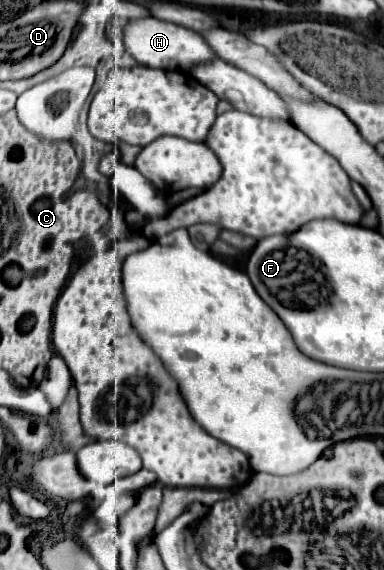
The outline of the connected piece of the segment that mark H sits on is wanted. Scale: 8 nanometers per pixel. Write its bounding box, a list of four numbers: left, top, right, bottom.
[122,16,216,72]

